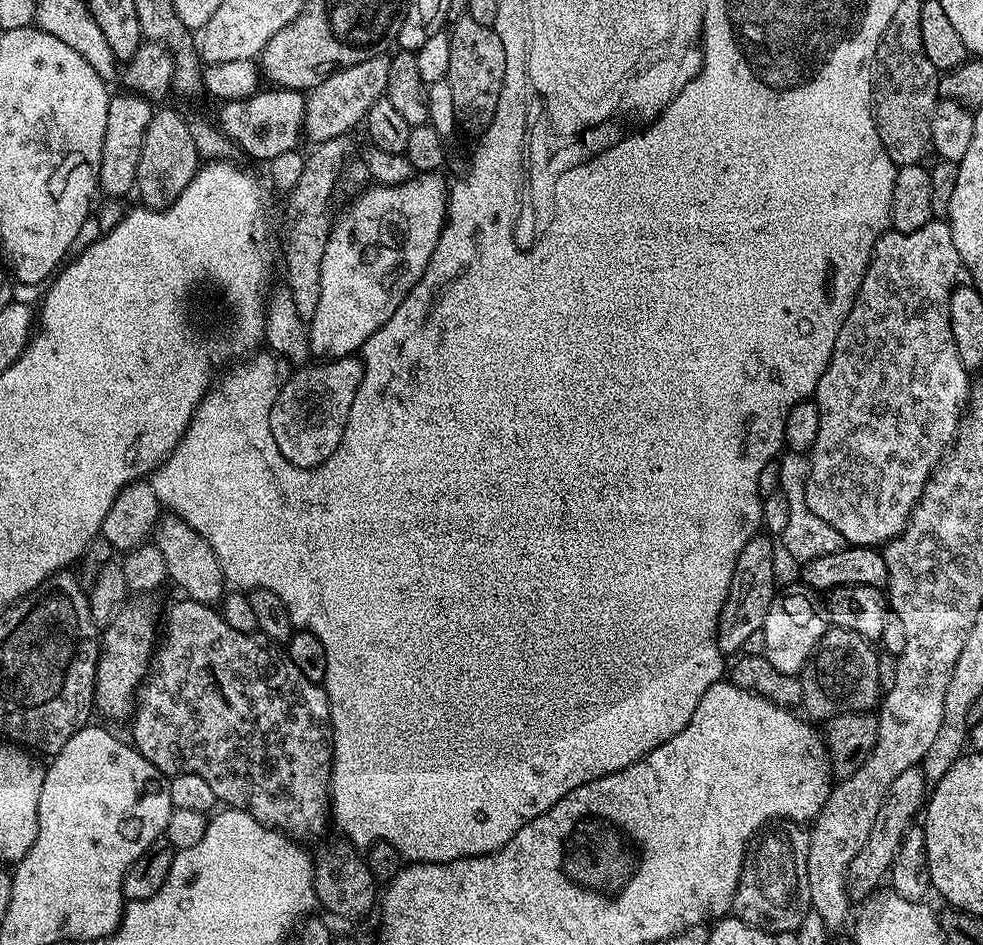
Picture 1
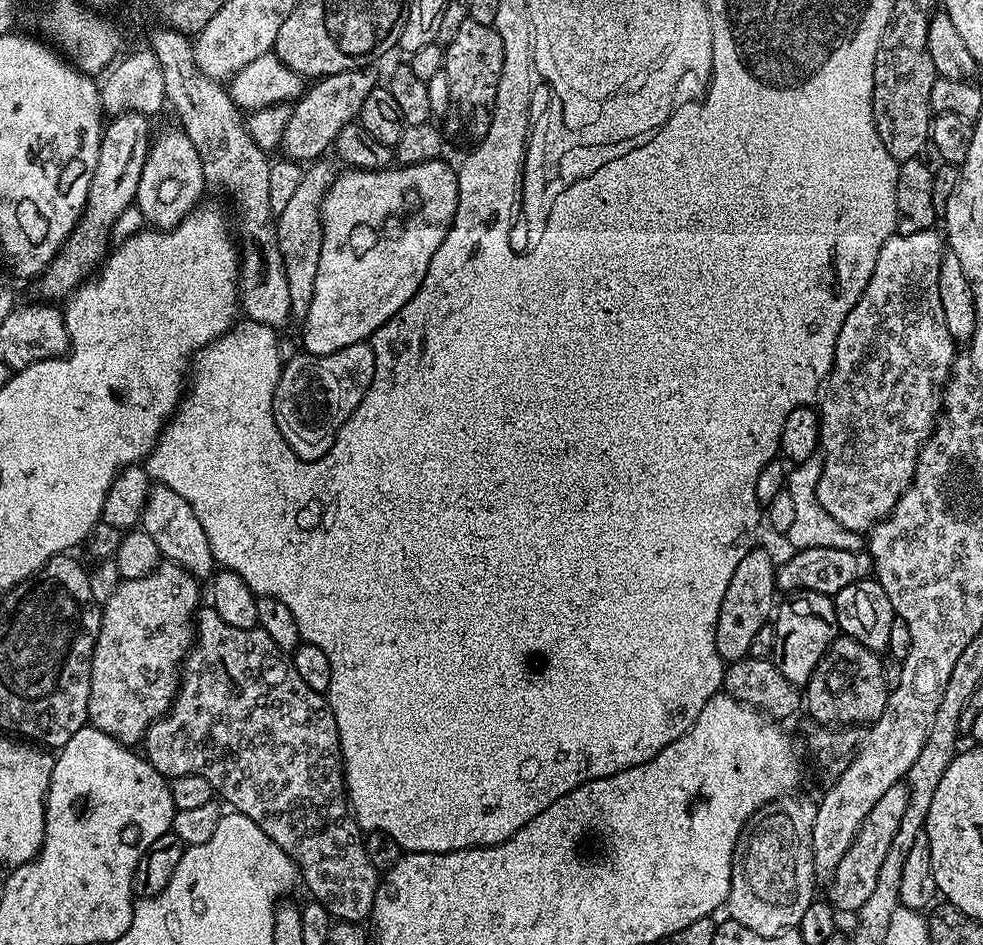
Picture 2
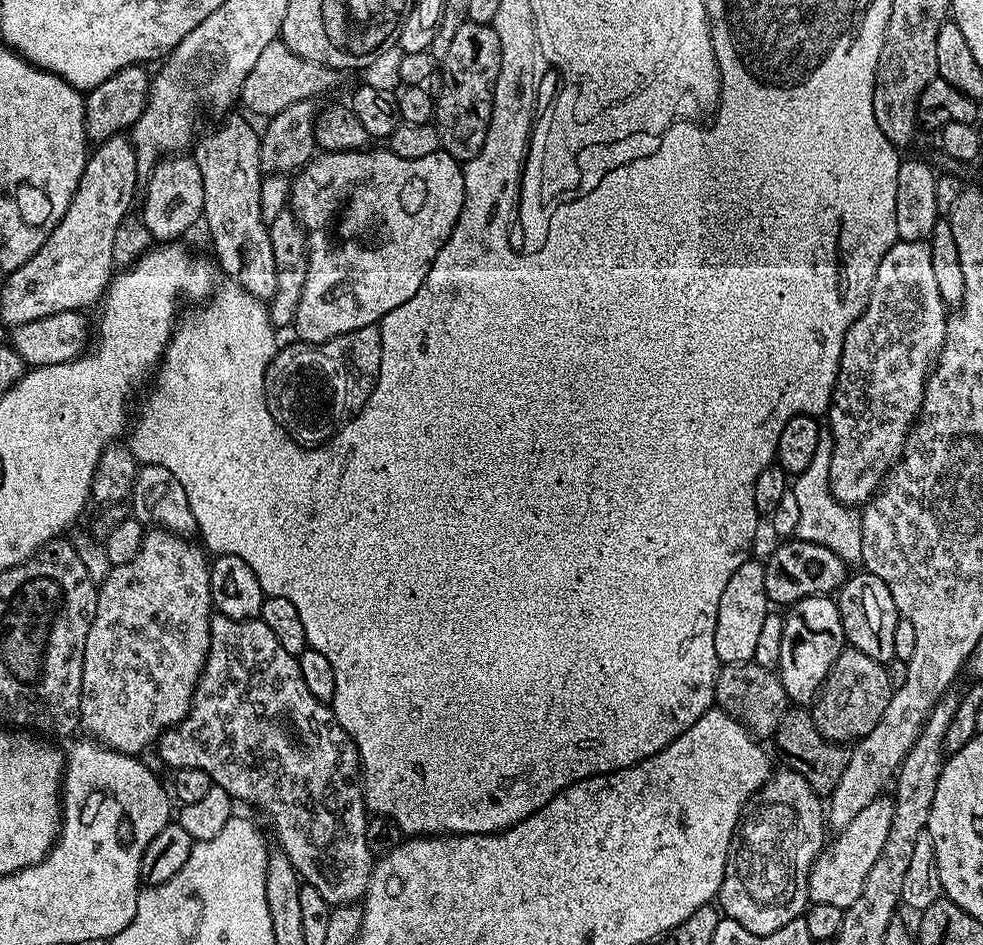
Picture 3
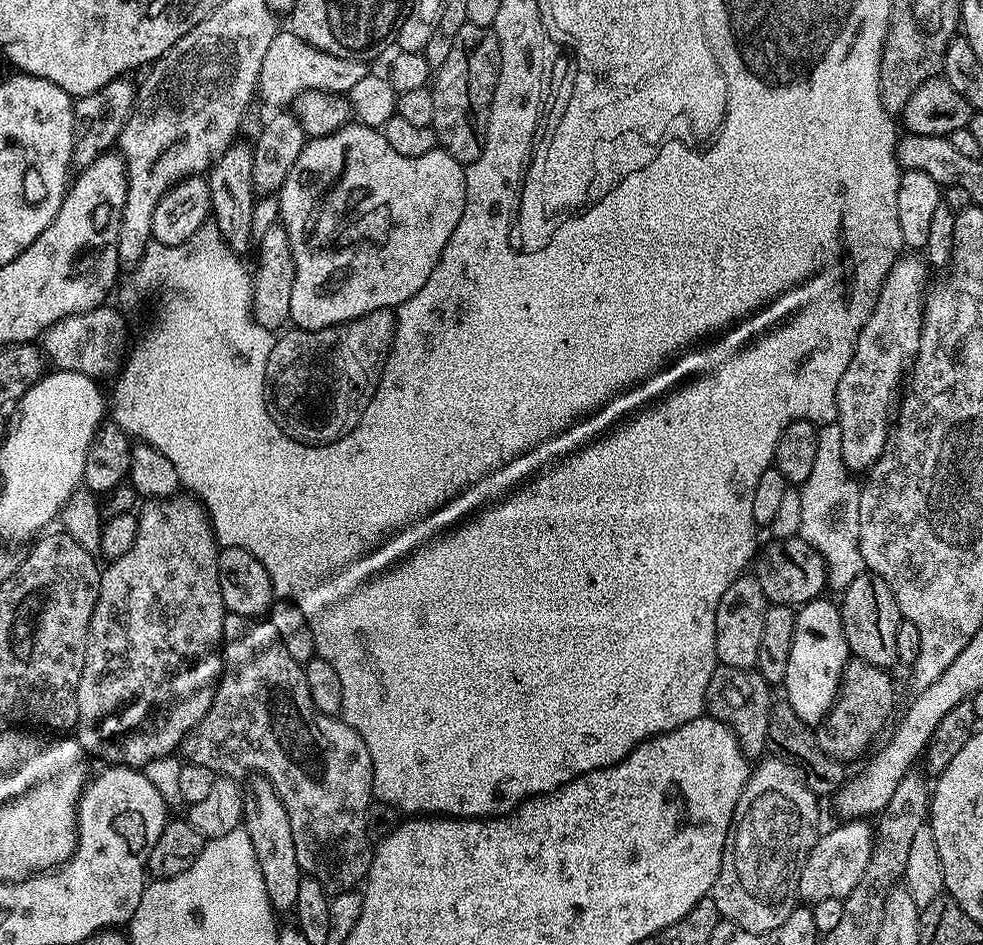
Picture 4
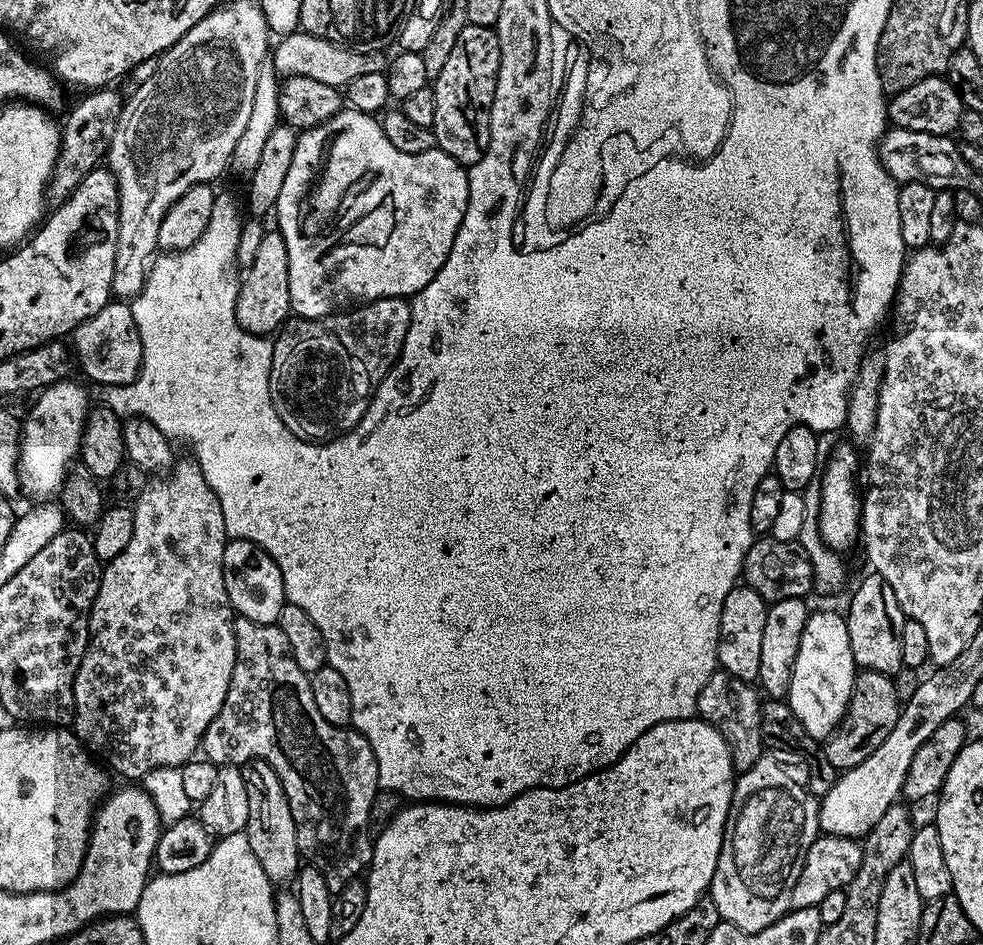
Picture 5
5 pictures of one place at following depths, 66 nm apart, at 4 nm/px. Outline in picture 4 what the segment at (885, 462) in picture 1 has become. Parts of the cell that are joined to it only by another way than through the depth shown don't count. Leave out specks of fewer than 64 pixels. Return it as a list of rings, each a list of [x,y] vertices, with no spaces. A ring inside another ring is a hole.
[[[916,254],[901,255],[894,262],[882,282],[874,310],[858,334],[850,366],[846,366],[846,374],[842,374],[842,382],[838,382],[834,423],[842,426],[842,458],[849,473],[867,473],[888,444],[902,385],[920,345],[924,298],[930,284],[928,272],[929,265]]]

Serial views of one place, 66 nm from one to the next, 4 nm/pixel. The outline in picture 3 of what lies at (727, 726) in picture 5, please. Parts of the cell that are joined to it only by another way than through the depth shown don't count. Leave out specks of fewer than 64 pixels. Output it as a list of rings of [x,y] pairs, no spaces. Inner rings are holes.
[[[755,662],[725,664],[716,676],[715,707],[730,714],[757,738],[775,737],[782,718],[790,707],[786,690],[773,669],[763,668]]]

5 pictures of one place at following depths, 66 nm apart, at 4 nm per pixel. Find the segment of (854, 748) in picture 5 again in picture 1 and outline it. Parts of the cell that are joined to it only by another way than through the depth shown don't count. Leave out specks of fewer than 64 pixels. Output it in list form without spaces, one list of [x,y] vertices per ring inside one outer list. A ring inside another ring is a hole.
[[[829,627],[827,634],[820,639],[819,648],[808,659],[808,665],[799,673],[802,682],[802,708],[805,708],[803,711],[813,721],[821,722],[851,712],[872,712],[882,700],[878,660],[873,641],[862,638],[862,634],[854,634],[854,630]]]

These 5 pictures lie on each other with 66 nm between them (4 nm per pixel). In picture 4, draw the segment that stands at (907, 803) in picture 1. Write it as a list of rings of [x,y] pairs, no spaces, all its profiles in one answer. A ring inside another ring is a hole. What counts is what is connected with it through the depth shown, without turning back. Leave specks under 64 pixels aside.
[[[867,819],[850,820],[837,823],[837,825],[837,828],[830,829],[825,836],[824,833],[817,835],[816,845],[813,846],[806,858],[806,866],[802,866],[798,890],[800,891],[800,900],[807,902],[809,905],[822,902],[822,898],[843,900],[844,897],[849,896],[854,890],[854,886],[858,886],[858,881],[862,879],[862,873],[866,870],[866,862],[870,862],[874,835],[873,825]]]

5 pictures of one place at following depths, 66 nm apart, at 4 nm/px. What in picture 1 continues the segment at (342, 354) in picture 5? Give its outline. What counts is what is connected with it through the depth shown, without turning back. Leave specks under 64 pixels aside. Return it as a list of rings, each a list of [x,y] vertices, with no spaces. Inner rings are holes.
[[[355,355],[314,364],[293,371],[296,373],[285,384],[283,381],[279,385],[276,401],[270,410],[270,430],[274,434],[274,442],[282,458],[299,468],[317,468],[322,462],[326,462],[326,458],[330,458],[330,454],[334,454],[334,450],[338,450],[338,442],[350,418],[350,406],[354,406],[358,386],[364,377],[364,365]]]

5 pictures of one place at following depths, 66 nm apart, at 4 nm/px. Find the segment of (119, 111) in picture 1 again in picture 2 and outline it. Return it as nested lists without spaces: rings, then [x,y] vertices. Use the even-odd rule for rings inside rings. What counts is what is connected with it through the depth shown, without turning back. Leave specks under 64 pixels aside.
[[[123,112],[111,117],[103,125],[98,146],[98,166],[94,166],[94,178],[88,195],[88,205],[76,223],[76,229],[38,277],[40,292],[45,301],[67,298],[89,279],[104,262],[110,251],[108,235],[116,219],[129,207],[133,207],[138,194],[138,178],[142,178],[142,166],[146,166],[146,154],[150,143],[149,117],[142,112]]]

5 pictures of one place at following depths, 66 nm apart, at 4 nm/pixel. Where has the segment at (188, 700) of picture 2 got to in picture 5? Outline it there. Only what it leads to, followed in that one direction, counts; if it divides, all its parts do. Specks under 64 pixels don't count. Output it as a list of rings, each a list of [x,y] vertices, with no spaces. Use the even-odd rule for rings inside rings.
[[[240,618],[235,625],[234,674],[230,674],[226,702],[222,702],[222,710],[218,710],[204,735],[203,759],[217,766],[243,766],[249,760],[266,761],[274,774],[278,774],[282,790],[286,790],[290,814],[294,814],[301,857],[318,869],[322,878],[326,878],[326,886],[332,893],[341,892],[372,862],[374,840],[371,835],[368,837],[368,819],[372,816],[372,803],[380,788],[373,741],[355,727],[339,728],[322,718],[314,703],[314,694],[310,694],[309,673],[294,662],[290,642],[286,642],[286,634],[282,634],[279,623],[259,624]]]

